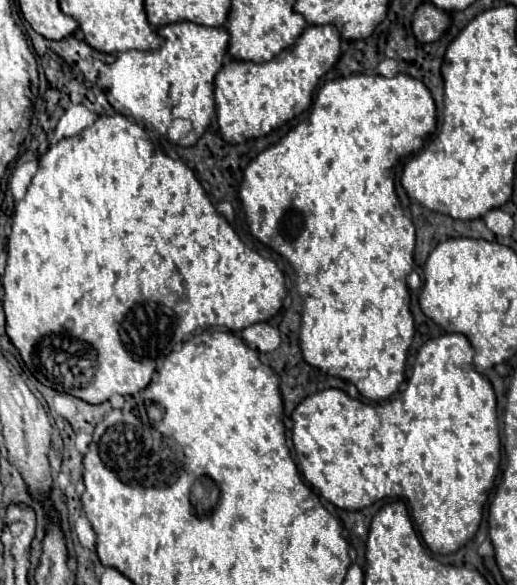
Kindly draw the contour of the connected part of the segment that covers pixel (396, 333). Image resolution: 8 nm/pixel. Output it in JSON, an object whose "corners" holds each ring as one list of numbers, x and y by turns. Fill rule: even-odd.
{"corners":[[349,75,349,77,339,77,333,81,327,81,319,91,313,101,313,109,309,111,309,117,301,121,297,127,293,127,279,143,267,147,261,151,245,169,243,183,239,189,239,199,243,203,245,215,249,229,253,237,263,241,265,245,273,247,277,253,287,257,291,265,297,271,297,289,303,297,313,297,319,303,303,303,303,321,301,321,301,351,303,357,309,365,319,367,321,371,349,379,355,383,359,393,371,401,383,401,391,397,399,385,405,379,405,361,407,361,407,349,413,341,415,325,413,325,413,315,409,311,409,291,407,291,407,275,413,271,413,249,415,249,415,227,413,221,405,215,399,197,395,193,395,167,399,165,401,159,405,159,411,153,417,153,427,137,435,131,437,127,437,109,435,101,431,97,431,91,419,81,413,79,411,75,395,75,391,79,381,77,381,75]]}

